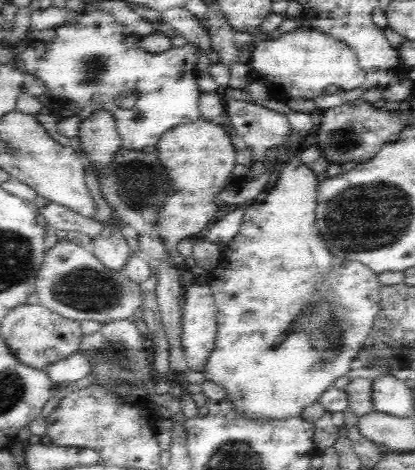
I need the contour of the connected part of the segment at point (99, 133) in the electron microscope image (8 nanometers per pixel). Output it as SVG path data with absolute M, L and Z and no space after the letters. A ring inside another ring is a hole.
M96 111L79 126L82 150L92 165L106 165L121 147L115 118L106 111Z

